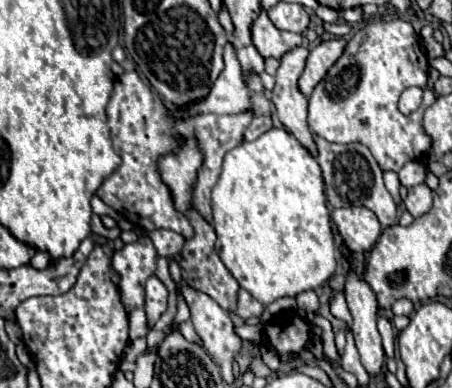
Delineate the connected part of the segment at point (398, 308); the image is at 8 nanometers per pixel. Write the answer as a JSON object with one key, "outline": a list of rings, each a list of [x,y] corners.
{"outline":[[[398,299],[394,305],[392,305],[392,313],[394,315],[412,315],[414,313],[414,305],[410,299]]]}

